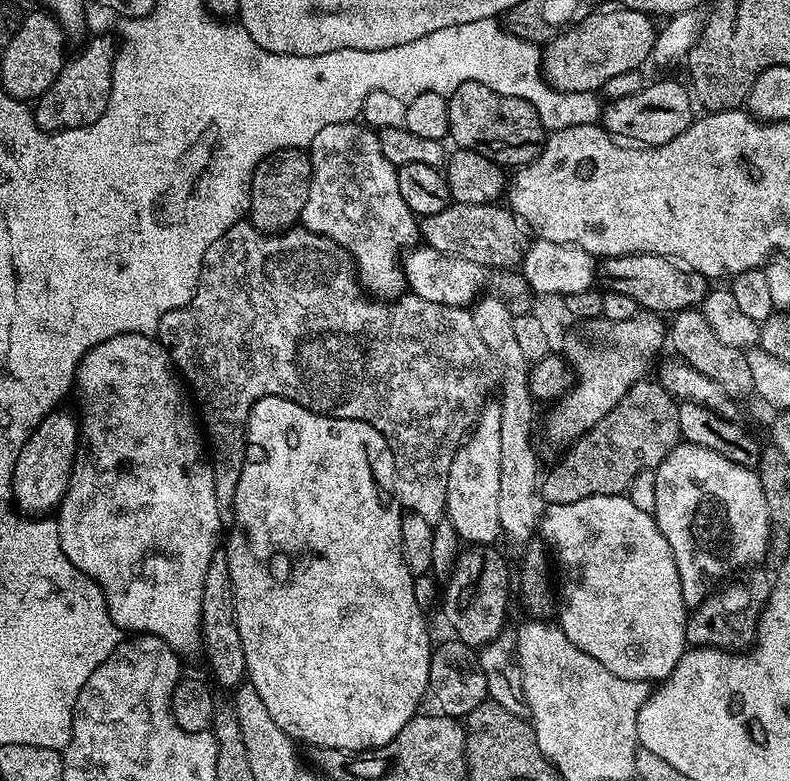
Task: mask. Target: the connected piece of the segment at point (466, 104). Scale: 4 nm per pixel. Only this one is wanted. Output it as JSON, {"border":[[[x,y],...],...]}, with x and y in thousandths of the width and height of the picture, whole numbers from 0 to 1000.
{"border":[[[591,102],[567,124],[567,174],[577,190],[594,190],[634,213],[662,213],[689,195],[691,166],[671,131],[642,123],[619,108]]]}

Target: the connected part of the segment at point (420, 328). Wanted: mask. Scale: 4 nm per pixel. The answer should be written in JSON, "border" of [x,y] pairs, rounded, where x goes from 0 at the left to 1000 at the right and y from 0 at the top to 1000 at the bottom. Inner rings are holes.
{"border":[[[304,280],[281,305],[276,305],[261,320],[261,330],[256,330],[256,347],[248,374],[235,387],[235,392],[215,397],[203,408],[200,434],[213,451],[219,467],[225,472],[232,490],[241,498],[242,511],[251,524],[257,552],[261,554],[261,569],[266,575],[266,593],[271,607],[271,633],[276,638],[276,658],[280,672],[289,673],[294,668],[294,644],[296,627],[301,622],[301,612],[311,593],[309,574],[314,557],[314,531],[322,519],[338,507],[356,507],[372,513],[395,528],[405,528],[409,533],[457,538],[473,551],[478,551],[491,563],[499,586],[501,603],[501,639],[508,652],[529,658],[529,663],[539,663],[547,672],[563,665],[565,617],[570,612],[570,592],[575,592],[575,581],[592,561],[592,554],[603,547],[603,538],[619,516],[622,502],[629,501],[633,492],[633,469],[628,465],[620,443],[610,438],[610,428],[600,419],[600,407],[591,393],[559,392],[559,387],[539,387],[539,382],[529,382],[520,376],[501,380],[490,387],[463,376],[458,367],[451,338],[437,318],[428,310],[413,305],[408,300],[397,300],[384,289],[365,293],[363,297],[329,297],[313,280]]]}

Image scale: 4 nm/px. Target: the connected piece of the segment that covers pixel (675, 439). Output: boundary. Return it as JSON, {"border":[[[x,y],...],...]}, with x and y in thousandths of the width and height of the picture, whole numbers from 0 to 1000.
{"border":[[[811,484],[767,530],[757,539],[747,552],[741,553],[723,570],[724,574],[715,581],[714,589],[709,589],[699,601],[687,606],[681,621],[685,641],[695,645],[720,645],[722,643],[737,643],[737,638],[752,638],[753,635],[782,635],[794,631],[797,617],[809,604],[828,602],[853,576],[856,570],[862,567],[863,560],[858,535],[835,533],[835,502],[839,494],[829,485]]]}

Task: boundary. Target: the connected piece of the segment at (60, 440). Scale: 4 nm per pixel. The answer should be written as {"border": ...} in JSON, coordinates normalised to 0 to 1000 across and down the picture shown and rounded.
{"border":[[[67,525],[38,556],[38,561],[33,561],[18,592],[18,602],[13,607],[13,635],[27,657],[65,657],[61,654],[80,641],[81,630],[86,626],[96,569],[101,565],[101,544],[92,529],[90,533],[76,526]]]}

